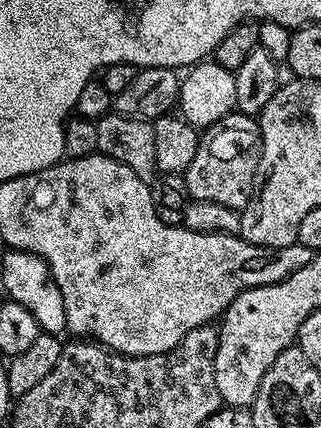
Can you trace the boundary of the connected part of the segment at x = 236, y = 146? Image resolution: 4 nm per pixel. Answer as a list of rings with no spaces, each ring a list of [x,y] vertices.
[[[228,112],[218,119],[217,126],[211,126],[201,135],[196,156],[188,164],[185,172],[186,187],[193,200],[212,200],[214,204],[224,204],[224,208],[245,211],[246,205],[254,197],[254,183],[258,177],[258,165],[262,155],[262,131],[258,129],[257,117],[237,112]]]

